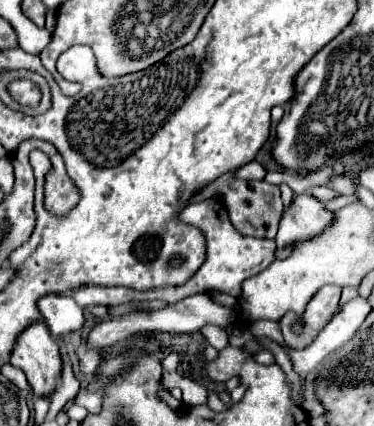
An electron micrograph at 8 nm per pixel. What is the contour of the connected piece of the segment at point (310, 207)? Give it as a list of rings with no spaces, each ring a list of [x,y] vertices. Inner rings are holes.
[[[310,193],[296,195],[292,205],[282,215],[276,243],[282,249],[314,239],[332,223],[332,219],[334,213],[328,211],[324,203],[320,203],[316,197],[312,197]]]

